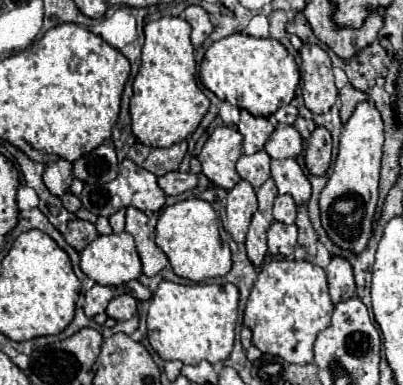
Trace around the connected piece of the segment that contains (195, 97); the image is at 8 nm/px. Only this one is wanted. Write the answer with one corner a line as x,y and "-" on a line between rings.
162,17
158,21
150,21
144,27
144,35
146,43
142,47
142,65
134,79
134,97
130,101
131,130
134,137
148,147
172,147
174,143
182,143
196,131
210,107
210,101
196,83
195,48
190,43
190,25
186,23
186,19

